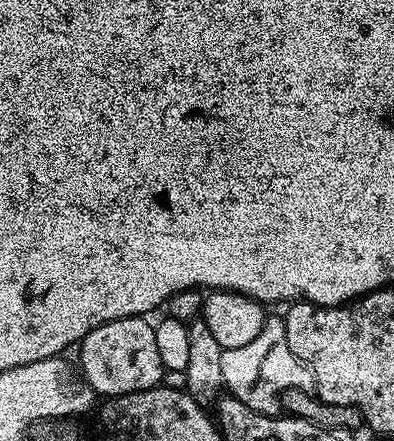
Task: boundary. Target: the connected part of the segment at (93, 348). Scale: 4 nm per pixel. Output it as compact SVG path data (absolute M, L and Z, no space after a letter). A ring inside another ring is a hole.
M146 316L113 319L109 323L101 323L101 327L93 327L93 331L79 342L78 372L100 398L110 399L154 389L162 382L165 370L161 354L157 352L155 325L147 321L150 320Z

